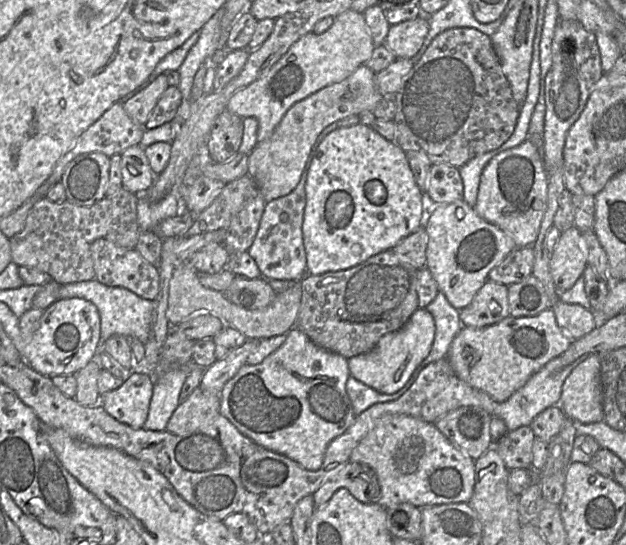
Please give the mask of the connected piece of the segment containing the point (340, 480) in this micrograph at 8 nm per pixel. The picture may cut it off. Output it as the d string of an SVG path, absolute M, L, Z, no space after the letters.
M348 461L333 471L313 494L316 509L325 507L340 488L346 488L364 504L378 503L379 486L374 472L364 469L358 463Z

